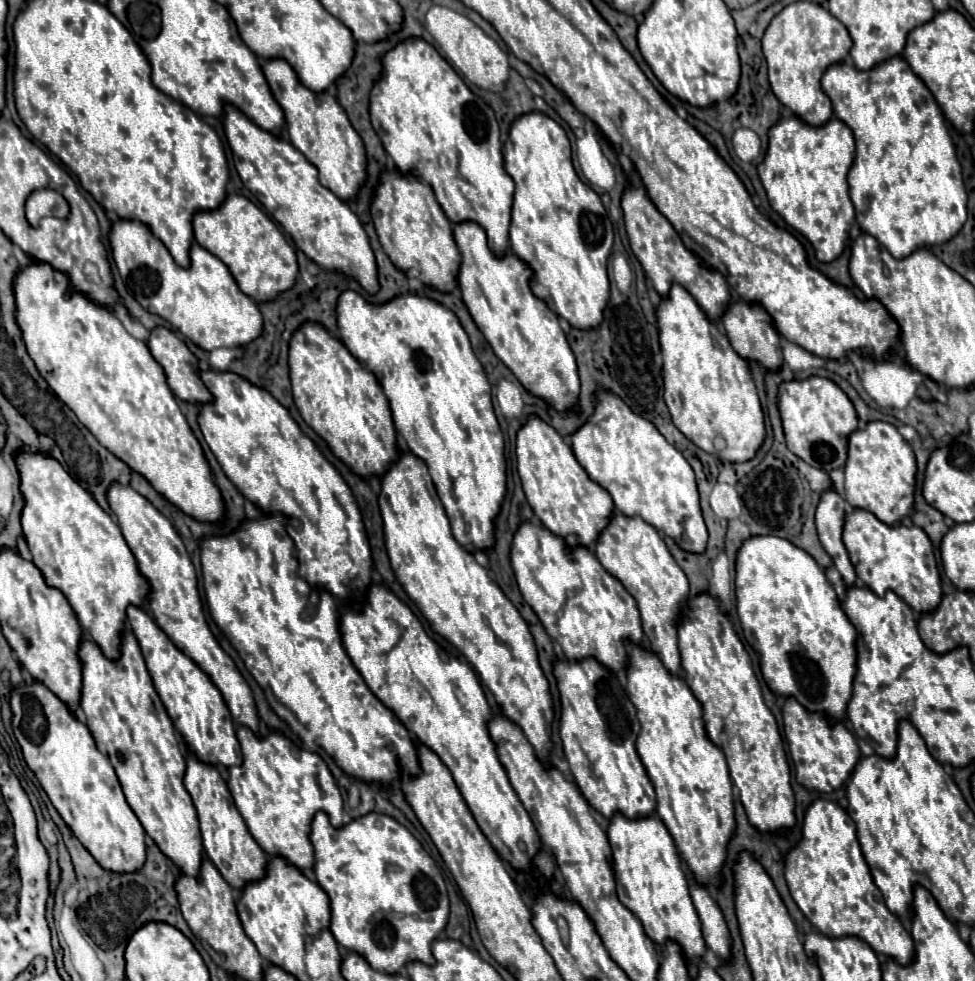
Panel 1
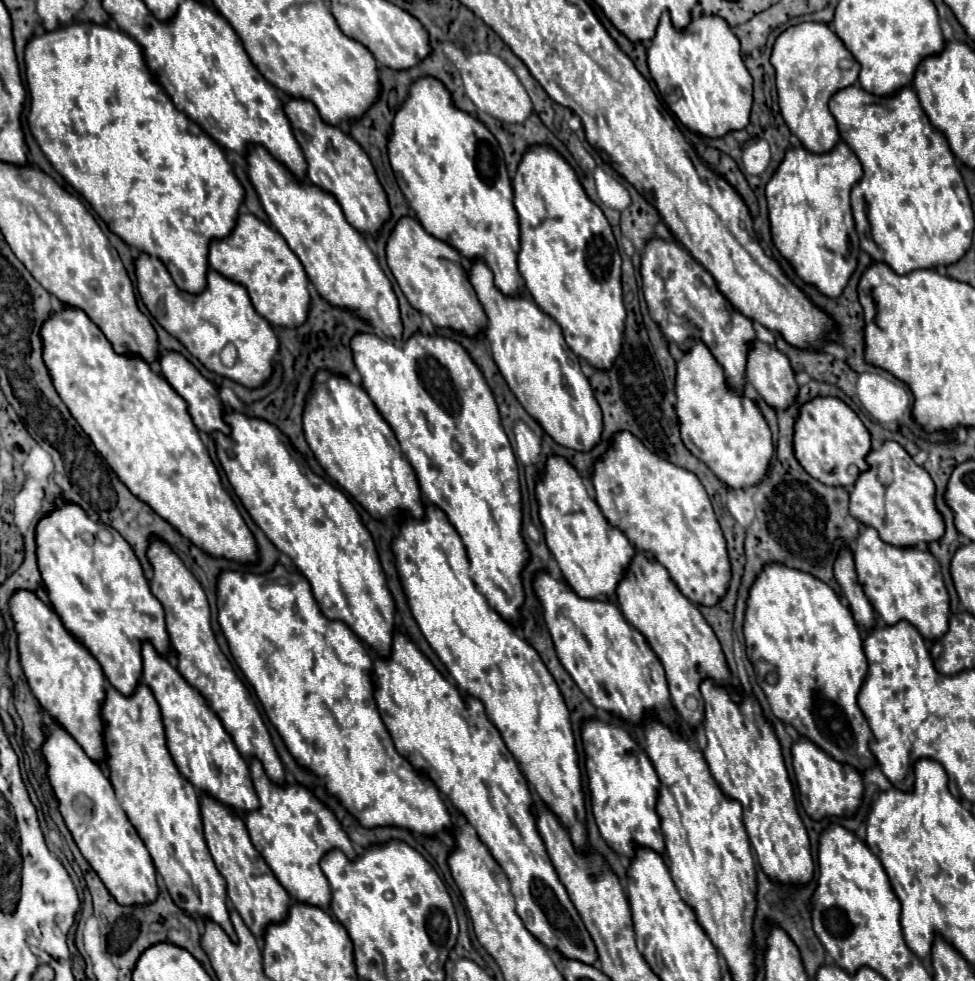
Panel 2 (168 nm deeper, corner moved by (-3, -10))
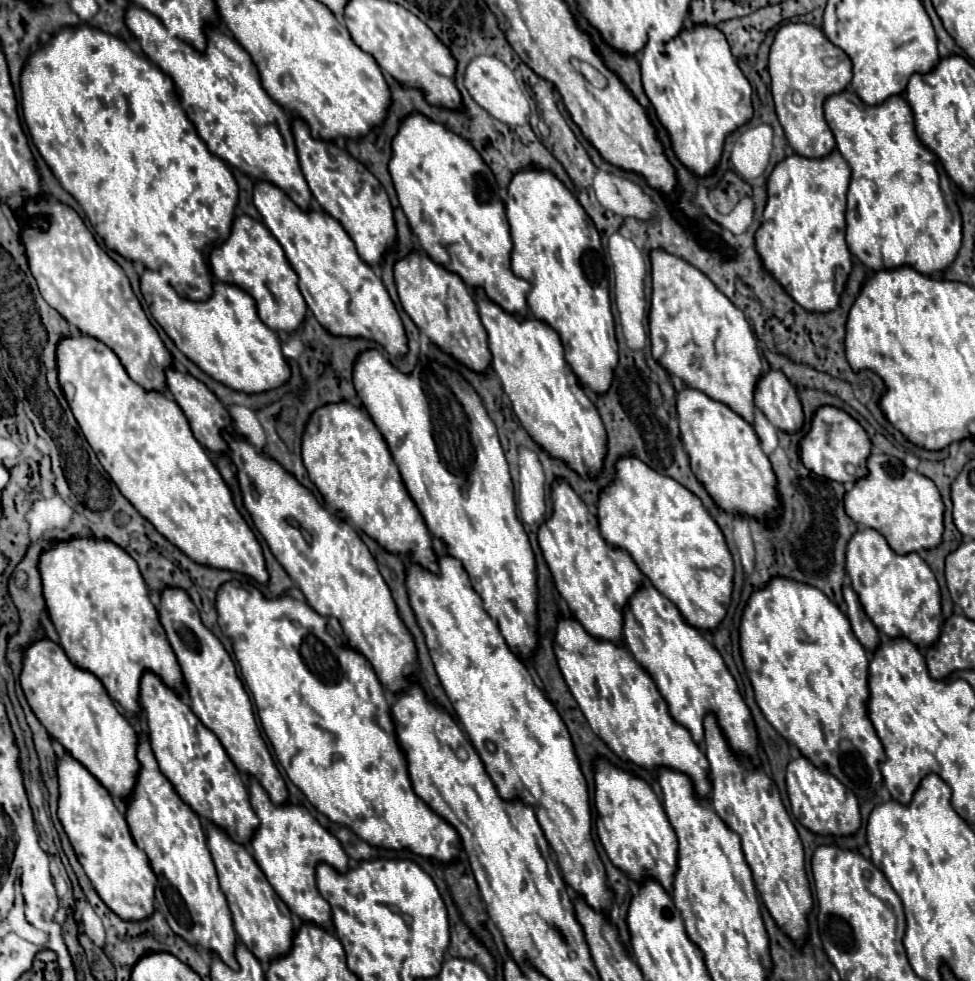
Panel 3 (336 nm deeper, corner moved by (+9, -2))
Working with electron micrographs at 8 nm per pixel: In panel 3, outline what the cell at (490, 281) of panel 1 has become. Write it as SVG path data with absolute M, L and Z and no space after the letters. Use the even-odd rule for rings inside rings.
M480 287L474 289L474 297L476 297L482 325L488 333L492 367L494 367L496 375L500 377L502 387L512 401L512 409L516 413L516 417L520 419L520 423L524 425L524 429L528 431L528 435L542 449L546 449L552 457L566 461L584 479L596 477L600 467L602 467L604 453L606 453L606 431L604 431L602 419L600 419L594 403L586 397L586 393L582 391L582 387L578 383L578 377L574 375L574 371L570 369L570 365L564 359L564 347L560 343L558 333L548 323L544 323L540 319L516 317L516 315L504 311L498 303L490 301Z

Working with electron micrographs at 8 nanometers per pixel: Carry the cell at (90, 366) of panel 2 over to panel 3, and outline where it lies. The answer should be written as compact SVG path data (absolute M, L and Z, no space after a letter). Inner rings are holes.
M84 333L60 339L56 345L56 367L60 389L64 391L64 397L84 437L120 493L138 509L138 513L196 563L244 573L260 583L268 583L268 571L256 535L234 507L230 489L206 455L204 447L194 439L188 419L184 417L178 403L162 391L144 391L130 379L110 347Z

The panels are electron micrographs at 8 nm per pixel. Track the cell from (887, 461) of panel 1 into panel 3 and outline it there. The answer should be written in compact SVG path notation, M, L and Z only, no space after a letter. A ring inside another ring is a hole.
M872 453L866 465L868 473L844 495L844 509L848 515L858 525L876 529L884 535L888 545L900 555L936 547L944 531L944 503L936 485L922 473L908 469L904 463L898 463L896 457L886 453Z

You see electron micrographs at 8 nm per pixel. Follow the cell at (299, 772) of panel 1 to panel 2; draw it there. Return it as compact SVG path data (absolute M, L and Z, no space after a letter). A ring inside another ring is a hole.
M250 759L250 775L260 799L260 809L248 813L244 819L254 847L260 851L280 885L290 893L294 901L308 903L326 911L330 907L332 897L328 881L320 869L320 859L328 851L342 849L344 855L354 861L356 851L348 835L342 831L334 813L320 801L316 801L316 797L302 785L280 787L270 783L260 761L256 759Z

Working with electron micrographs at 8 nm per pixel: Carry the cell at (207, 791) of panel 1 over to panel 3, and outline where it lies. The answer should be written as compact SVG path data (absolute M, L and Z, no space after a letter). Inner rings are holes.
M206 821L206 843L212 853L214 867L218 871L220 889L226 895L234 929L240 937L240 941L264 963L268 963L274 957L280 957L288 953L290 939L294 935L294 923L292 913L286 907L286 903L276 895L272 885L268 883L266 875L254 861L254 857L248 853L248 849L240 843L236 843L224 829L218 825Z

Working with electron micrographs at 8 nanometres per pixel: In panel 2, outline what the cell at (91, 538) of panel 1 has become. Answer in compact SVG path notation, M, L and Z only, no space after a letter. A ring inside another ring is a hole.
M64 503L38 523L36 543L38 543L38 567L46 583L46 591L54 605L54 611L62 619L62 625L94 655L106 679L116 691L120 691L124 697L134 695L142 679L142 643L146 641L152 643L162 657L172 655L172 647L166 633L164 609L160 601L152 595L148 579L144 577L142 565L136 559L132 547L128 547L128 543L120 539L120 533L116 529L104 527L104 523L94 523L74 503ZM82 533L92 533L94 543L88 545L82 539Z

